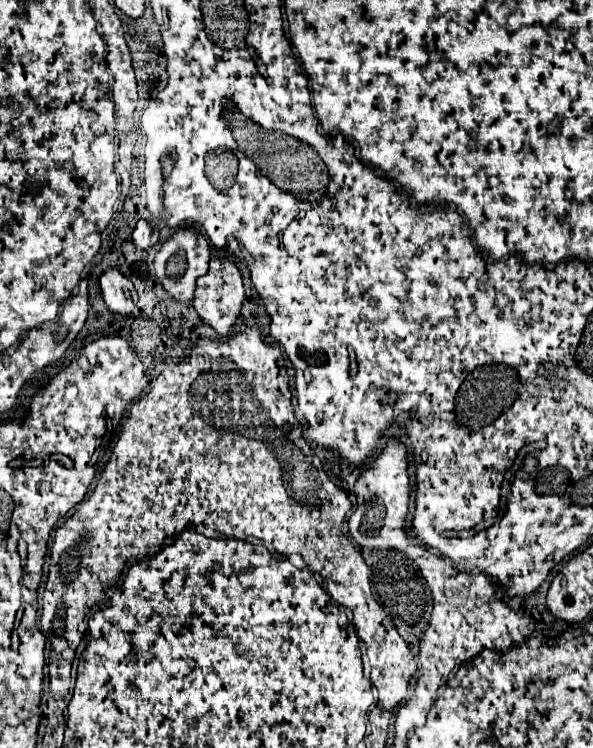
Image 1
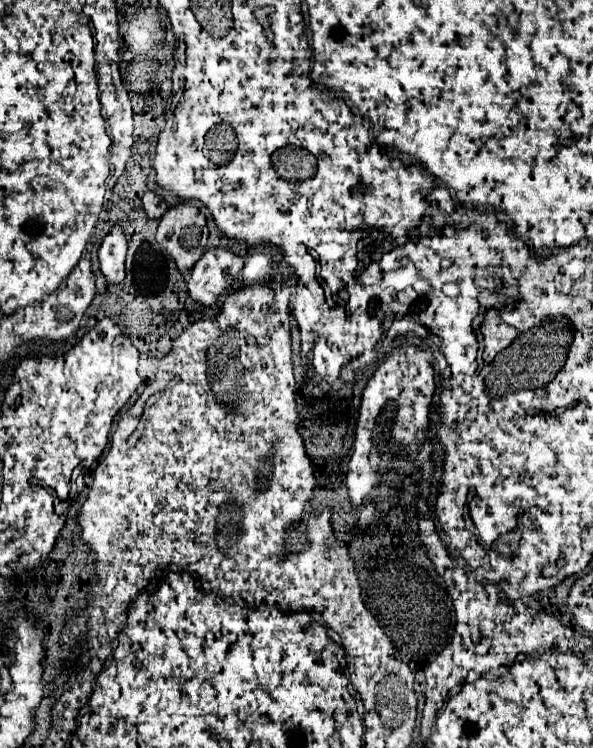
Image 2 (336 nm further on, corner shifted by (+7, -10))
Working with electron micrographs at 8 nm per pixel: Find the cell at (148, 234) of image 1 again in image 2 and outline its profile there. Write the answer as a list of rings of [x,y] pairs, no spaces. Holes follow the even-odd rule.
[[[147,192],[143,196],[143,210],[149,218],[161,218],[167,212],[167,204],[163,202],[163,198],[155,192]]]

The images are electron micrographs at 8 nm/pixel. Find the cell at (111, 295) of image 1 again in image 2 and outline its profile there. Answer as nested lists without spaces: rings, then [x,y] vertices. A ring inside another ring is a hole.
[[[113,228],[107,234],[99,248],[99,264],[101,272],[109,284],[119,284],[125,280],[125,254],[127,254],[127,238],[121,228]]]

